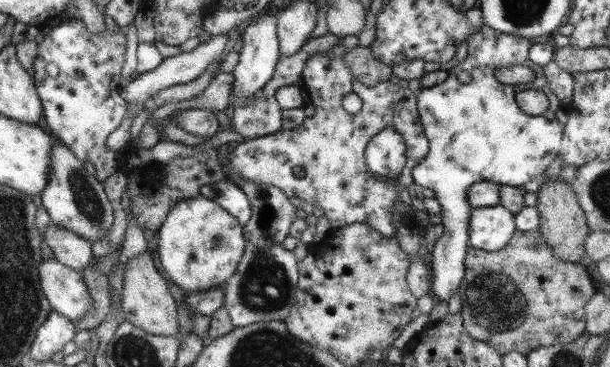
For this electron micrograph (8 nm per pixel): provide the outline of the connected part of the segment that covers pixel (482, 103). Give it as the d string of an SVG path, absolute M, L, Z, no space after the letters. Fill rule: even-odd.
M482 25L476 33L470 33L466 39L467 55L465 59L448 70L447 77L443 83L432 85L431 87L419 88L417 95L418 118L420 119L423 133L428 141L428 152L425 157L410 169L414 184L427 187L434 193L440 205L441 225L443 233L432 243L427 250L428 265L430 267L431 287L430 295L436 303L446 301L455 293L462 283L465 275L466 251L469 250L469 228L470 215L473 207L468 202L466 191L471 185L479 182L491 182L494 184L513 186L521 188L527 181L537 181L541 183L545 167L555 159L558 147L562 141L562 127L555 120L555 110L564 108L561 101L548 87L545 73L542 67L531 63L528 58L528 49L532 40L517 35L499 33L497 30ZM513 65L516 70L522 67L533 72L533 79L526 84L503 84L494 75L496 69L508 68ZM465 71L469 73L469 81L462 83L457 80L457 73ZM526 89L542 91L548 99L547 109L537 117L524 115L517 107L514 95L518 91Z

